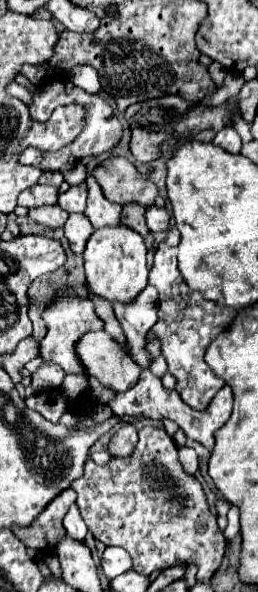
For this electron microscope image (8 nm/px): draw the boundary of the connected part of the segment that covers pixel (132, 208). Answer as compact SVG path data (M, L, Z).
M126 205L122 209L122 223L130 229L134 229L136 233L140 233L142 237L148 237L150 229L146 227L146 219L144 219L144 207L142 205Z

